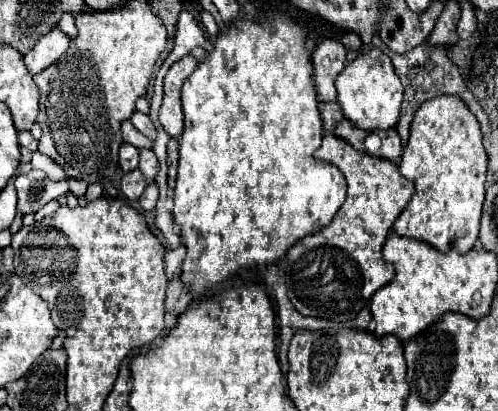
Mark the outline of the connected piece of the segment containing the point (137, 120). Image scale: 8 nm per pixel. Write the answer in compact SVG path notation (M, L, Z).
M135 112L135 114L131 116L131 124L133 124L141 134L145 134L145 136L151 138L151 140L155 140L155 126L151 124L151 120L149 120L147 114Z

